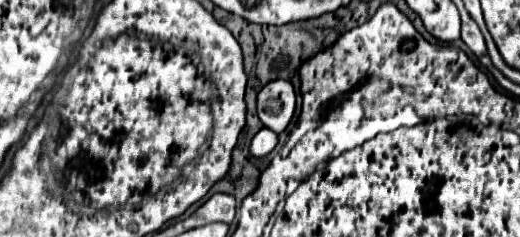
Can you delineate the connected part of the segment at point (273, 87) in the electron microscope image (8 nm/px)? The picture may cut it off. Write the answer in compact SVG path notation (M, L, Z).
M272 80L258 92L256 110L260 122L280 134L294 116L296 94L288 80Z

